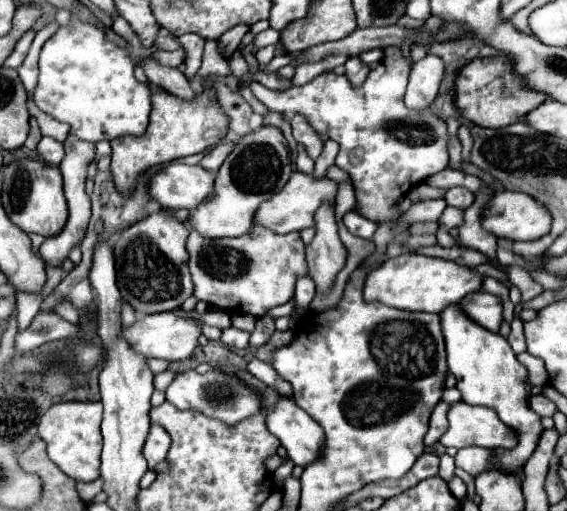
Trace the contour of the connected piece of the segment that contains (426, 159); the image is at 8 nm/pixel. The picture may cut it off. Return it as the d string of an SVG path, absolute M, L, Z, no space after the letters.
M390 46L360 88L352 88L346 76L334 72L320 74L304 86L284 92L272 92L258 82L250 82L254 96L268 108L284 114L304 114L318 134L328 134L340 144L336 166L350 174L356 192L356 212L376 224L396 222L402 212L394 212L394 204L416 184L448 166L446 122L430 110L410 112L404 108L404 90L410 66L402 58L400 48Z

